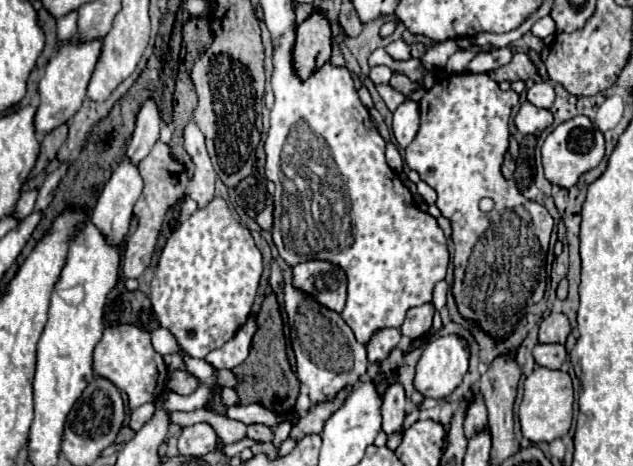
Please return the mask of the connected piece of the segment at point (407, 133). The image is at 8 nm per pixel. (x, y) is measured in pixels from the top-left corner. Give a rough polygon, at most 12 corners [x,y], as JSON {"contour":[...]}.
{"contour":[[405,99],[393,111],[393,135],[405,149],[419,129],[419,105]]}

